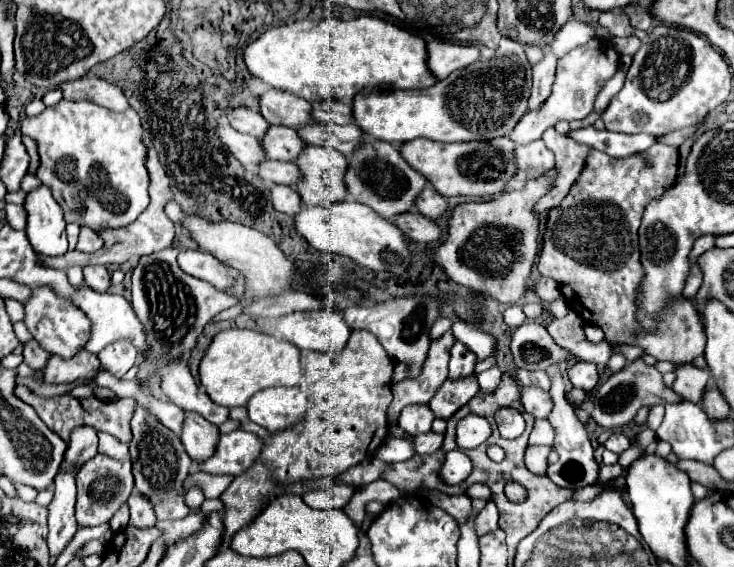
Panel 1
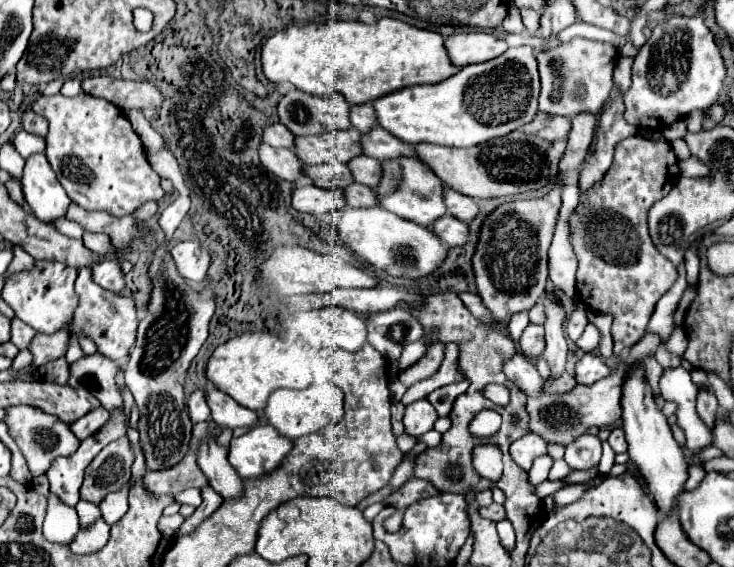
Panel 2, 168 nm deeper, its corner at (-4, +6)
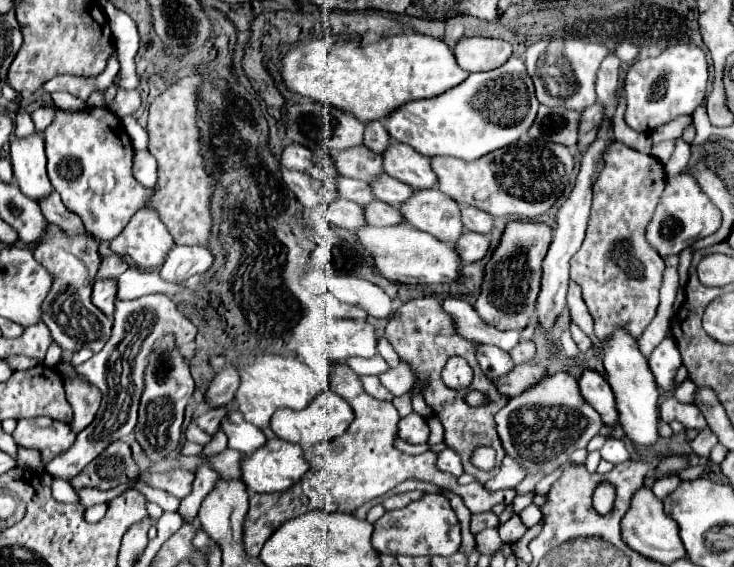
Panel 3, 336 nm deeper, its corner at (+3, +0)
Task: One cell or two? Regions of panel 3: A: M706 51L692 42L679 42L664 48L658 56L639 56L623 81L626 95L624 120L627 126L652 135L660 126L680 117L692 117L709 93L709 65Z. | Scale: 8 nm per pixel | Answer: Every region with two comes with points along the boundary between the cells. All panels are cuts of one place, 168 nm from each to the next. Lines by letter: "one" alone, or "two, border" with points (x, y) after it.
A: one

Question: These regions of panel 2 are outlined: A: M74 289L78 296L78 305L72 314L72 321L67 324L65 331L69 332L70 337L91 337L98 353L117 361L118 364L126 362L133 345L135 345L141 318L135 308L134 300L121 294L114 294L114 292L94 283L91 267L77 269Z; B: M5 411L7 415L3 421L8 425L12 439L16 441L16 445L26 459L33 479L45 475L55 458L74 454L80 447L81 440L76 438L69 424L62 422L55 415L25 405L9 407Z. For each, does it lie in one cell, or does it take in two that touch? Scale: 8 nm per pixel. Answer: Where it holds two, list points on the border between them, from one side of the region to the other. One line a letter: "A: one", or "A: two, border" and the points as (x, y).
A: one
B: one

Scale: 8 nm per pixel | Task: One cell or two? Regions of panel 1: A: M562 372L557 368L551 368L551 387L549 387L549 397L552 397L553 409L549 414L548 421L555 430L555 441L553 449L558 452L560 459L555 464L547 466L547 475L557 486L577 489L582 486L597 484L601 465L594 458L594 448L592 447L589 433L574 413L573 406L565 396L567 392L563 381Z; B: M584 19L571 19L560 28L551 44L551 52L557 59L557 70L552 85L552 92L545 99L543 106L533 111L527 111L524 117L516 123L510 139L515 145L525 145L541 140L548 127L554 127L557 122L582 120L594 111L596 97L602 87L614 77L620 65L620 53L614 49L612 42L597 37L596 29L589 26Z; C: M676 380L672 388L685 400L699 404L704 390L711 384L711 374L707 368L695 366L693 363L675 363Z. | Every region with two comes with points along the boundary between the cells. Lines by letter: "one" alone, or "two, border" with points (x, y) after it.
A: one
B: two, border (596, 37), (577, 45), (557, 59)
C: one

